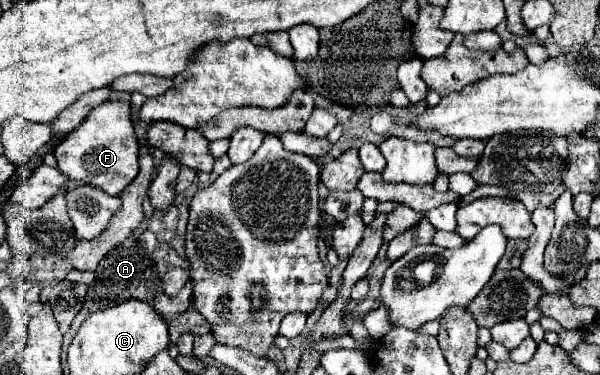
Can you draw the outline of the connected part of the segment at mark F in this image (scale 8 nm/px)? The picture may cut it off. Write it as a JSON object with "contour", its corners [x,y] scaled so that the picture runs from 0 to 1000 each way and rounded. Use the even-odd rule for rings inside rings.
{"contour":[[[188,264],[158,285],[152,307],[118,349],[95,392],[95,451],[125,483],[152,488],[182,520],[202,520],[202,509],[228,472],[228,365],[218,328],[218,275]]]}

